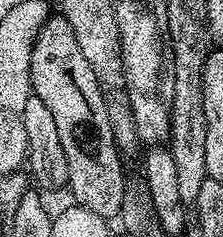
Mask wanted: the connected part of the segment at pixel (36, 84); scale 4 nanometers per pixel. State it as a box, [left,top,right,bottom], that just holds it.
[31,16,129,220]

